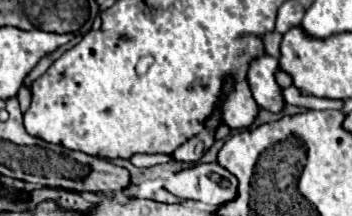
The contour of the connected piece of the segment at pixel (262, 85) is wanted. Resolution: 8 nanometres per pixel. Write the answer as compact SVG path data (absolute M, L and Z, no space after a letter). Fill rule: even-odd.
M261 56L257 60L251 62L249 66L249 86L253 92L255 102L273 112L273 114L281 114L285 108L285 100L283 100L283 90L275 80L275 72L279 70L279 60L273 56Z

